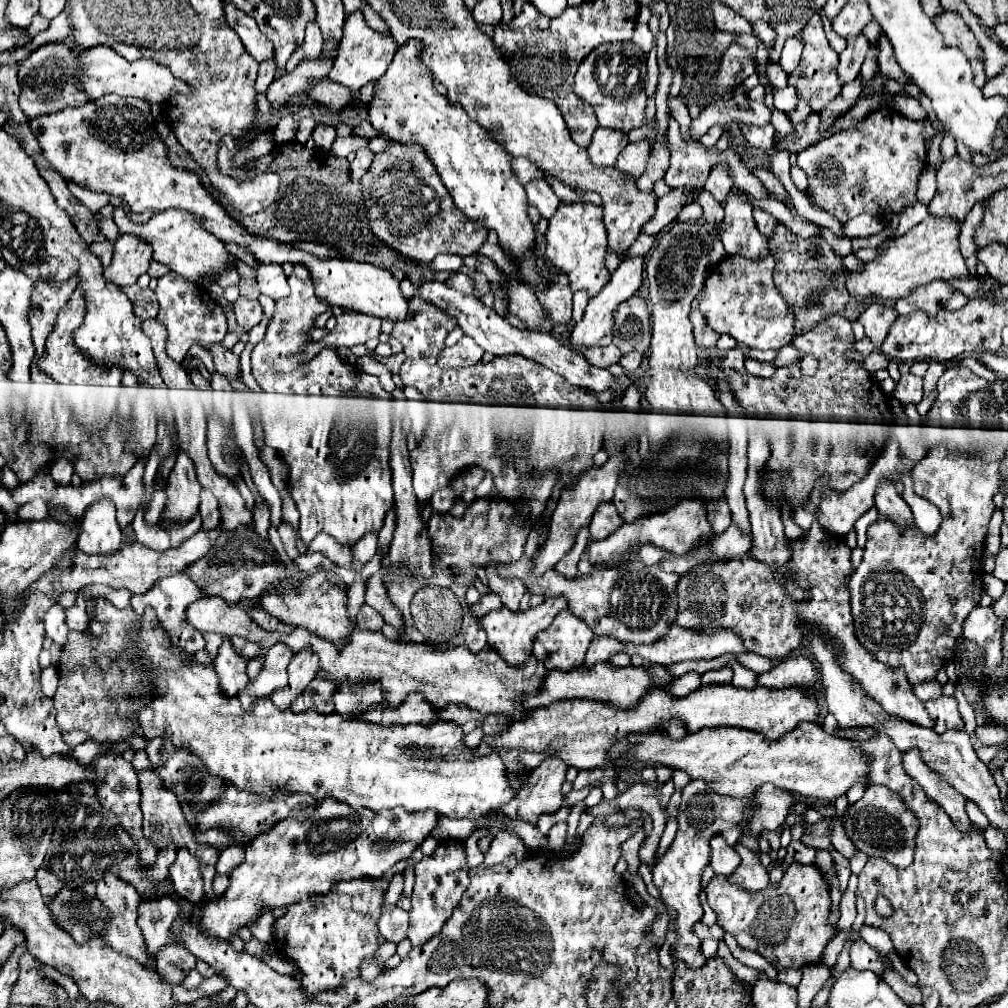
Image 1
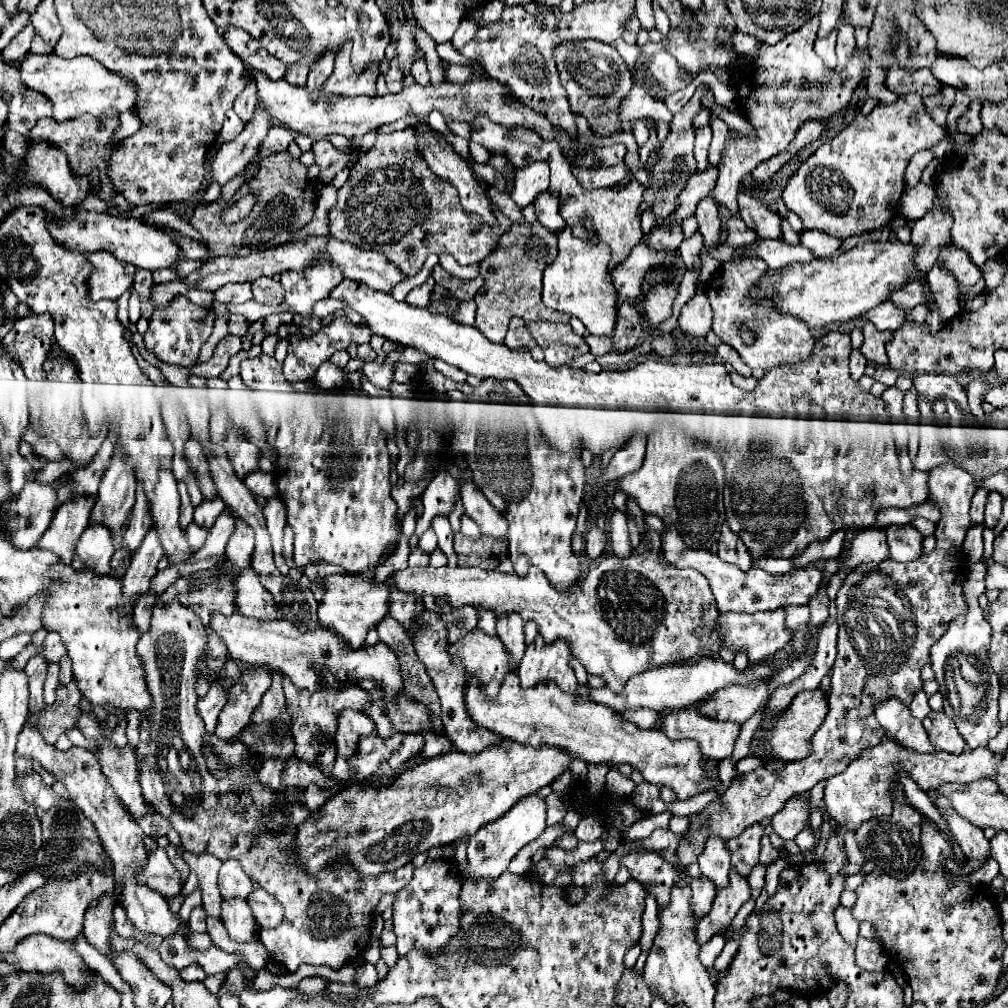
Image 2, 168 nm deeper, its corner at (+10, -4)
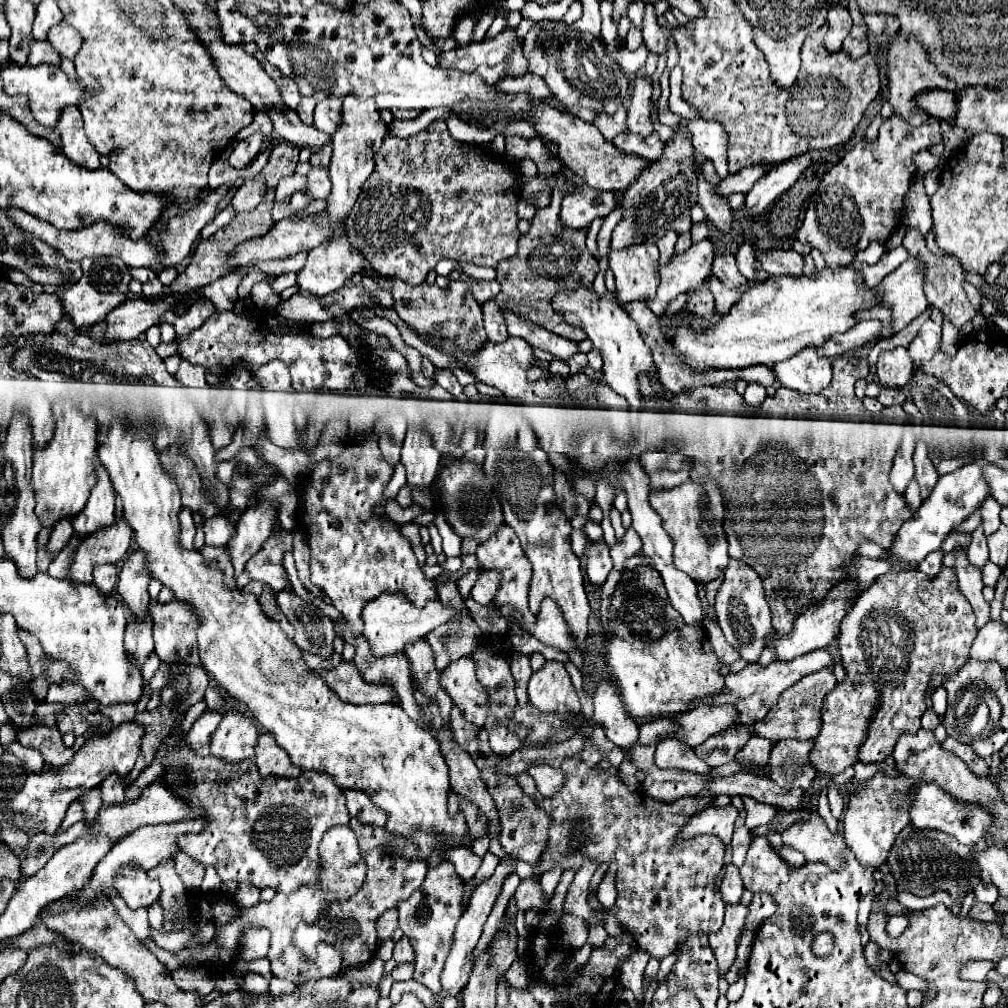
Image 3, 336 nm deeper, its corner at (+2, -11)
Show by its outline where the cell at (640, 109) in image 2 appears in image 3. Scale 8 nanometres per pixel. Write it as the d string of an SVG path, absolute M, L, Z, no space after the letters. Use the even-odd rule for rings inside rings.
M619 107L619 111L613 115L605 115L603 111L599 111L597 117L593 119L593 125L611 141L615 135L627 131L625 121L627 121L627 111L625 111L625 107Z

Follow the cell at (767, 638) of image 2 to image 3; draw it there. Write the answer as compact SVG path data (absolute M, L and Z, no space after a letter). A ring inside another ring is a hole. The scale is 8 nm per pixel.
M841 583L841 585L833 587L821 603L817 603L815 607L809 607L801 617L797 617L793 633L789 633L785 637L777 637L777 633L773 633L767 639L767 647L777 649L779 661L791 661L791 659L795 659L803 653L809 653L809 651L815 651L815 649L825 649L833 639L839 637L841 619L845 617L847 609L853 607L855 599L859 597L859 595L853 595L853 591L857 591L857 583Z

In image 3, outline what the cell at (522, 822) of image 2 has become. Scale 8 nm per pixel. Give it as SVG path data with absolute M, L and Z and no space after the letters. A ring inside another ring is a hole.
M513 857L501 859L499 865L497 865L497 869L495 869L495 873L493 873L489 879L485 879L481 885L477 885L477 887L473 889L473 895L471 895L471 899L469 899L469 907L467 907L467 911L463 913L463 917L459 919L459 923L457 923L457 927L455 927L455 933L453 933L453 947L449 949L449 955L447 955L447 961L445 961L445 969L443 969L443 973L441 973L441 985L443 985L443 989L441 989L439 995L435 995L437 1007L441 1007L443 997L447 997L447 995L457 997L457 995L463 991L465 983L469 981L471 967L473 967L473 951L475 951L475 945L477 945L477 941L479 941L479 937L481 937L481 933L483 933L483 925L485 925L485 921L487 921L487 917L489 917L493 905L495 905L495 899L497 899L499 893L501 893L503 881L513 873L511 859L513 859Z

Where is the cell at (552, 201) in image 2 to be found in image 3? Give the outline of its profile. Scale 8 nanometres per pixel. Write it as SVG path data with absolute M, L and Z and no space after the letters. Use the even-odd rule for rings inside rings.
M548 176L546 182L552 189L560 189L565 195L563 195L563 203L561 203L561 223L565 227L571 227L571 229L583 229L583 227L589 227L593 219L597 217L607 217L617 205L619 201L615 199L615 193L611 191L597 191L589 185L583 185L583 187L573 187L573 191L567 192L565 189L565 178L563 176Z

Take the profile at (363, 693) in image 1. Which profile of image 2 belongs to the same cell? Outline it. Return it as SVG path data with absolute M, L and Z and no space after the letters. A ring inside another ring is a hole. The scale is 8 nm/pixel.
M345 710L341 716L337 716L337 760L333 766L333 776L339 780L345 780L351 776L351 770L347 766L347 758L355 752L357 740L361 736L369 736L375 732L375 722L365 712L353 712Z

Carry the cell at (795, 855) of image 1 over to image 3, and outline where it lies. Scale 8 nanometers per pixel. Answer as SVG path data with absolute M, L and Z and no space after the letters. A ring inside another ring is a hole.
M755 893L749 903L749 915L747 915L743 931L755 931L775 911L777 911L777 903L773 901L773 897L769 897L769 895L761 897L761 893Z

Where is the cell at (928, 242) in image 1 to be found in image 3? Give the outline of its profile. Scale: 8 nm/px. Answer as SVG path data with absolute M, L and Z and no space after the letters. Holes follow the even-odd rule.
M851 265L837 269L825 267L813 279L805 275L769 277L747 289L731 307L729 317L721 317L715 327L703 331L679 327L673 337L673 349L695 371L775 365L805 347L821 347L831 335L847 331L857 323L855 313L875 307L875 301L875 291L863 287L861 275Z

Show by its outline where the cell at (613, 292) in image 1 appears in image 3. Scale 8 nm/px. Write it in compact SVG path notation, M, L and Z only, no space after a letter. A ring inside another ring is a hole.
M711 239L693 243L691 249L683 255L675 255L669 265L661 265L661 283L655 299L649 299L647 305L655 315L663 315L669 301L679 293L699 287L711 273L711 263L715 255L715 243Z

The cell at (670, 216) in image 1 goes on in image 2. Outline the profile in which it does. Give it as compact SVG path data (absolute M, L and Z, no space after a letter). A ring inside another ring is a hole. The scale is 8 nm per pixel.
M711 166L705 172L695 172L695 176L689 178L689 184L685 184L685 188L681 190L679 202L677 202L677 212L673 212L673 216L667 216L663 220L665 226L671 226L671 222L681 222L689 216L695 214L695 206L701 198L705 198L717 182L717 168Z

